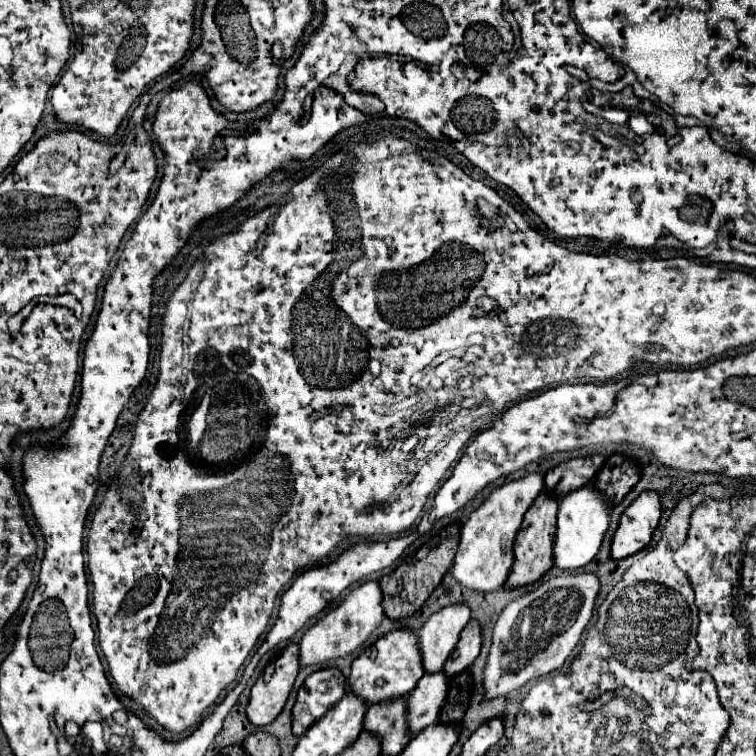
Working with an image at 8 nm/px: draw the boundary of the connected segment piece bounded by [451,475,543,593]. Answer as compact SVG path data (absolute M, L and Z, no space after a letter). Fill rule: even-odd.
M527 475L517 481L509 481L495 489L487 501L475 509L469 519L461 525L461 537L459 537L459 549L451 567L453 579L473 591L489 593L499 589L513 565L513 541L515 535L523 523L523 515L535 501L535 497L541 493L543 475Z

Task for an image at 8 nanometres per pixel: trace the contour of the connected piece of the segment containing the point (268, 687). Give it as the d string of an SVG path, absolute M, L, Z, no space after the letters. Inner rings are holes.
M289 645L273 663L271 677L259 677L251 689L247 719L255 727L265 727L273 723L273 719L281 713L285 699L291 693L291 687L297 677L297 645Z

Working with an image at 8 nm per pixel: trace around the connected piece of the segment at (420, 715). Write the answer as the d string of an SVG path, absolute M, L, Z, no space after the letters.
M443 673L437 675L423 675L417 683L417 687L407 697L407 721L409 735L415 737L419 731L423 731L427 725L437 721L441 703L447 695L447 677Z

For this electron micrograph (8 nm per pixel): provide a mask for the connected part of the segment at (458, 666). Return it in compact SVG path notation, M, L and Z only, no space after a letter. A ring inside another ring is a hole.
M471 619L467 627L461 631L457 647L445 661L445 667L443 667L445 675L453 677L463 673L475 661L475 657L479 655L479 649L481 649L481 629L479 629L479 623Z

